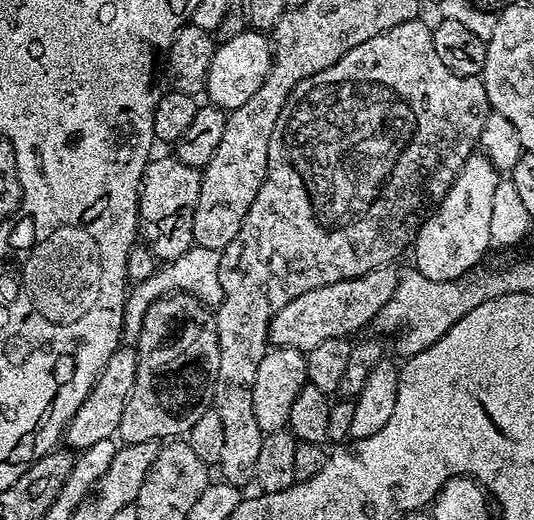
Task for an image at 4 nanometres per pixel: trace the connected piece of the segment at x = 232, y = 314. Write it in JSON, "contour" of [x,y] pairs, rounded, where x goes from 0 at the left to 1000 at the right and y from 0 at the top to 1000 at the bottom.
{"contour":[[[781,37],[745,44],[738,52],[721,58],[719,63],[700,67],[697,75],[685,75],[682,83],[670,83],[652,102],[640,106],[624,125],[596,137],[579,148],[567,148],[556,163],[549,165],[545,179],[536,190],[528,213],[521,221],[521,237],[513,237],[513,252],[506,260],[506,283],[502,285],[502,327],[476,383],[468,390],[468,402],[453,421],[453,433],[446,437],[446,452],[431,460],[431,467],[410,488],[404,538],[408,556],[419,562],[419,573],[412,588],[401,594],[401,631],[404,635],[404,675],[401,681],[401,733],[404,742],[395,742],[393,763],[401,769],[401,783],[416,806],[416,860],[408,881],[412,910],[429,933],[457,937],[476,919],[476,890],[483,883],[483,865],[491,862],[491,844],[496,835],[483,821],[483,806],[476,806],[472,783],[472,731],[479,700],[498,677],[498,642],[502,623],[509,617],[509,606],[543,577],[545,571],[566,567],[573,560],[588,560],[588,552],[610,552],[618,544],[633,544],[640,537],[676,533],[700,517],[710,517],[721,506],[734,500],[770,473],[779,462],[779,446],[787,442],[787,427],[794,423],[805,398],[815,396],[824,381],[846,358],[871,306],[886,296],[893,285],[899,256],[906,250],[906,238],[914,227],[918,204],[910,167],[899,148],[875,148],[858,144],[820,113],[820,98],[813,98],[813,75],[809,60]]]}

